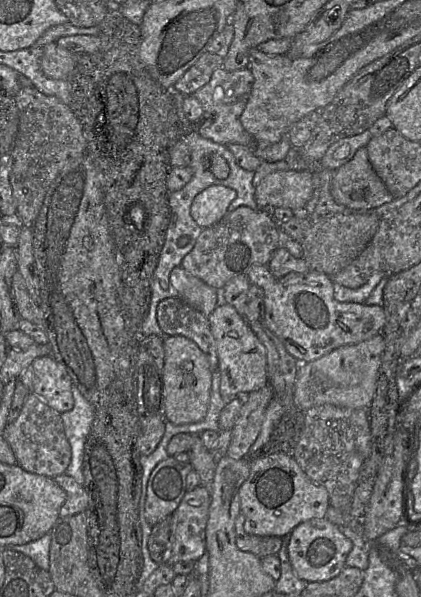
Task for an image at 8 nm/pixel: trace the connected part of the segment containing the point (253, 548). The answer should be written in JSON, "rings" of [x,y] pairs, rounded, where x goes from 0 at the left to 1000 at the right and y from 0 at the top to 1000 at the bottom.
{"rings":[[[570,859],[558,873],[561,913],[580,925],[594,925],[618,936],[658,930],[670,916],[670,899],[608,898],[582,891],[584,866]]]}

